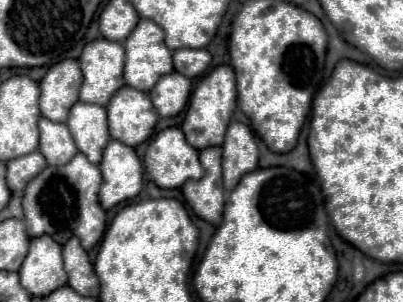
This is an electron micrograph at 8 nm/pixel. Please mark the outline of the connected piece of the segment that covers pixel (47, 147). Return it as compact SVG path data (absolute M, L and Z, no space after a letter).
M40 118L40 152L46 156L48 164L68 164L78 148L70 136L70 130L66 124L50 122L46 118Z

